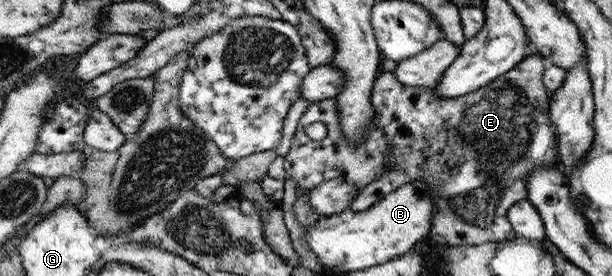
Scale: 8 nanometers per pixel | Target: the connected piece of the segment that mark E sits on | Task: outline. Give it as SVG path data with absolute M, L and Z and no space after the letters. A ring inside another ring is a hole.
M526 55L518 66L498 79L456 98L440 98L433 88L409 87L399 81L395 71L384 71L375 81L371 98L375 111L380 114L380 126L390 144L383 164L385 170L377 183L369 183L359 192L349 210L363 212L398 188L419 181L436 185L431 186L431 200L436 202L433 202L435 216L432 217L428 238L438 246L476 246L493 241L514 241L517 235L510 222L510 209L529 196L529 177L537 169L548 168L558 154L556 132L550 128L551 96L543 83L546 67L547 61L540 55Z

